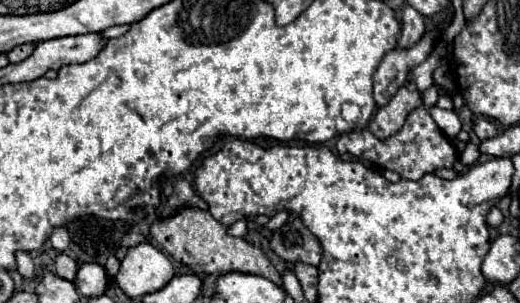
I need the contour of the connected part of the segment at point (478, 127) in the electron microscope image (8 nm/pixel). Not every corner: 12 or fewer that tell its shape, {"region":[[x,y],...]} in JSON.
{"region":[[477,119],[473,133],[483,141],[497,135],[497,125]]}

